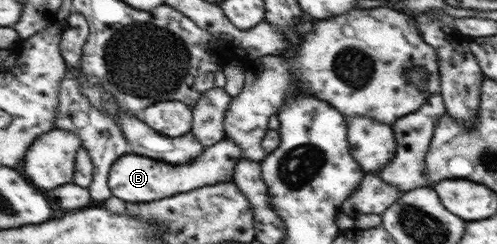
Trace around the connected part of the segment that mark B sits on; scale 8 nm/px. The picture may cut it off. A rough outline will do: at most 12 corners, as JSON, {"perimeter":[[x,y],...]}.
{"perimeter":[[225,138],[191,164],[120,156],[109,188],[125,202],[153,202],[231,181],[241,159]]}

